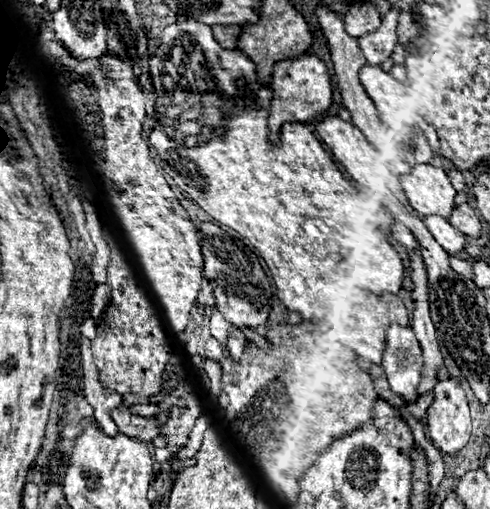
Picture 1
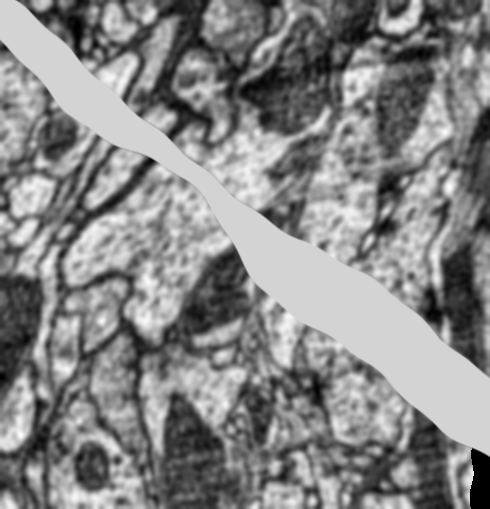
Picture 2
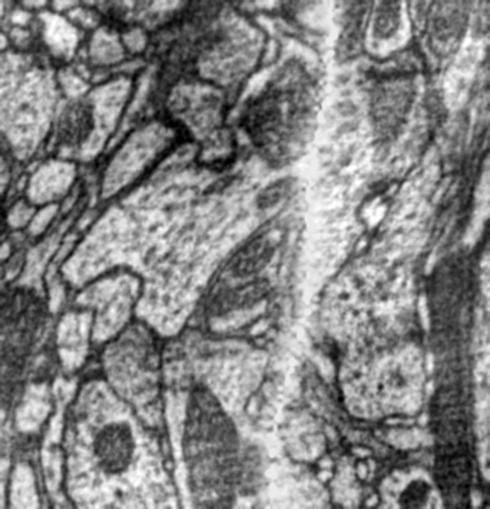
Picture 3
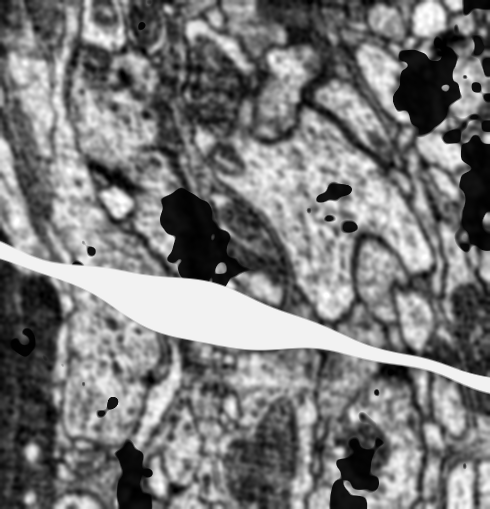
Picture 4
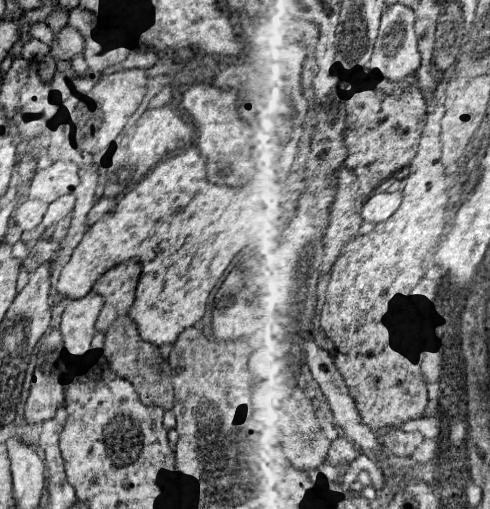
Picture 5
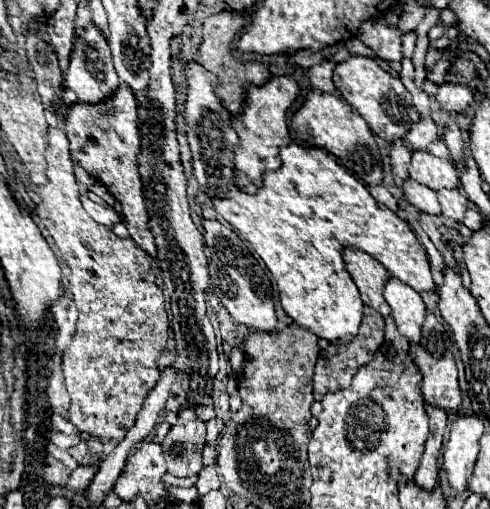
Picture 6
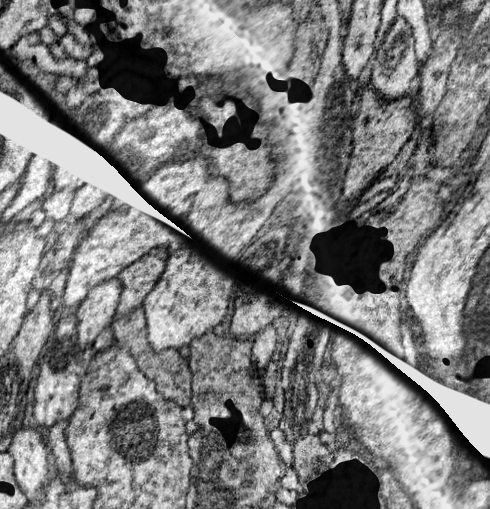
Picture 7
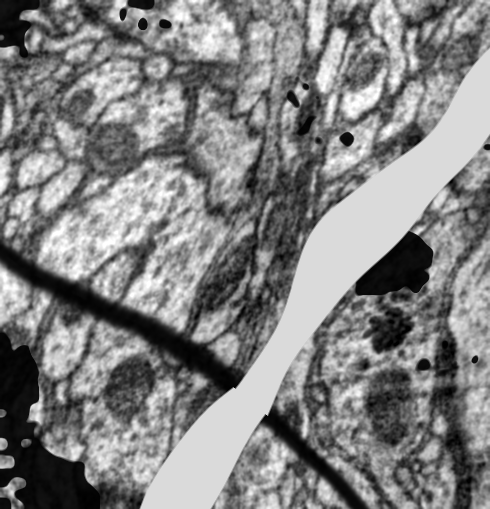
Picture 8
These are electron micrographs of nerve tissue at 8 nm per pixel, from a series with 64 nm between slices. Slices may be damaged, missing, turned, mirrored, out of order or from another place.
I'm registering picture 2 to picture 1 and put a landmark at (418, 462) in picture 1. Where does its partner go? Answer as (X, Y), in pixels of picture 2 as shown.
(38, 468)

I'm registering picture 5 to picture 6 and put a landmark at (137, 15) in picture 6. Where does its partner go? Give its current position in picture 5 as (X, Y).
(352, 5)

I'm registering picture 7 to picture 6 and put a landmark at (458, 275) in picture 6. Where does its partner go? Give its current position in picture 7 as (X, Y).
(39, 285)

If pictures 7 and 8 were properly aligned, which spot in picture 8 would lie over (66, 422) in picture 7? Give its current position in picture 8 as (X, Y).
(67, 382)

